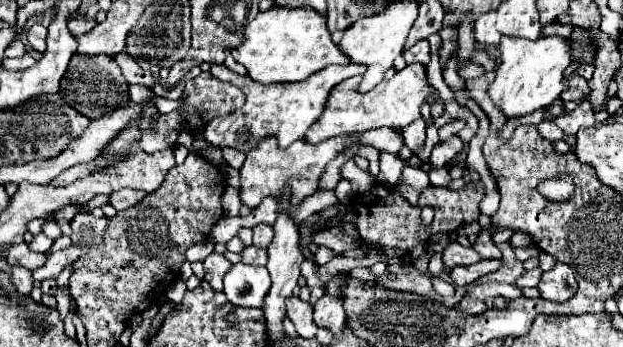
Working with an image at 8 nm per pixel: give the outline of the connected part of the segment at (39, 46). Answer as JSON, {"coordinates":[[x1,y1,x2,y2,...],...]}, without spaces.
{"coordinates":[[33,23,27,31,27,37,29,37,29,43,31,43,33,49,43,51,45,49,45,39,47,39,47,27,43,23]]}

